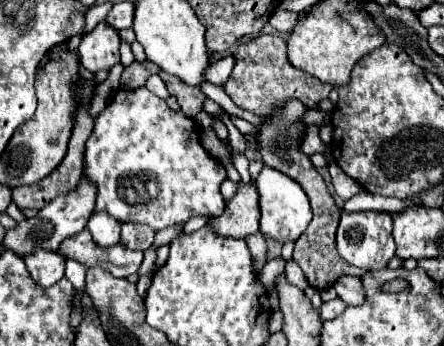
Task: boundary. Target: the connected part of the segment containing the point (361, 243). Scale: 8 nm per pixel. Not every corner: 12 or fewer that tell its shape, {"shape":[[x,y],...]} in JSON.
{"shape":[[387,212],[341,214],[337,250],[363,270],[395,256]]}

